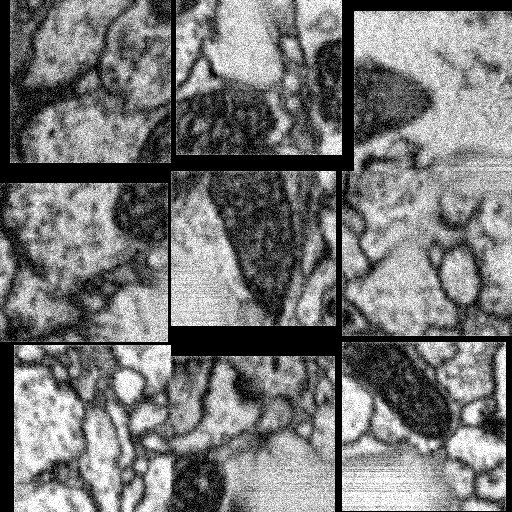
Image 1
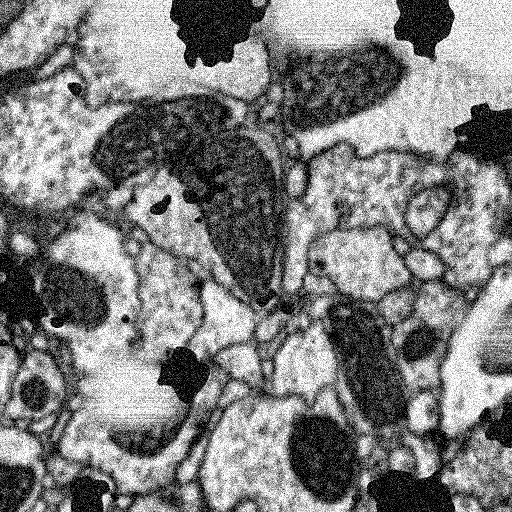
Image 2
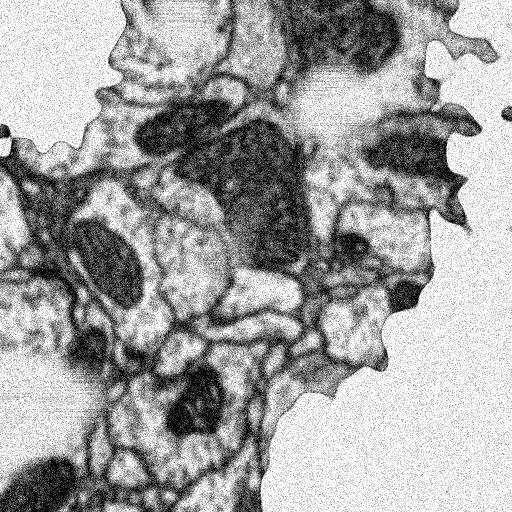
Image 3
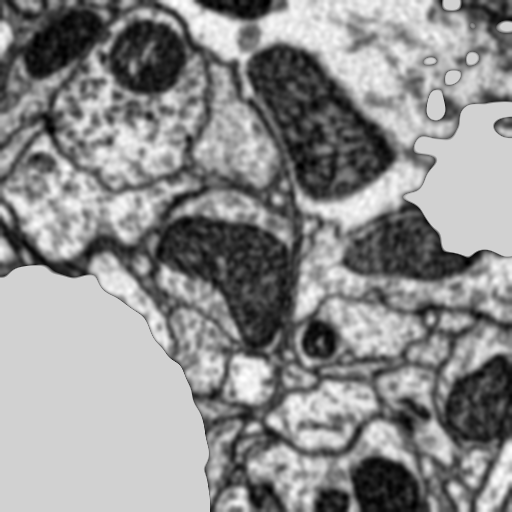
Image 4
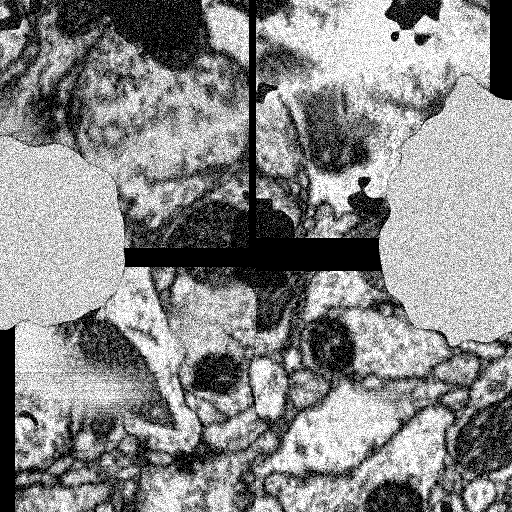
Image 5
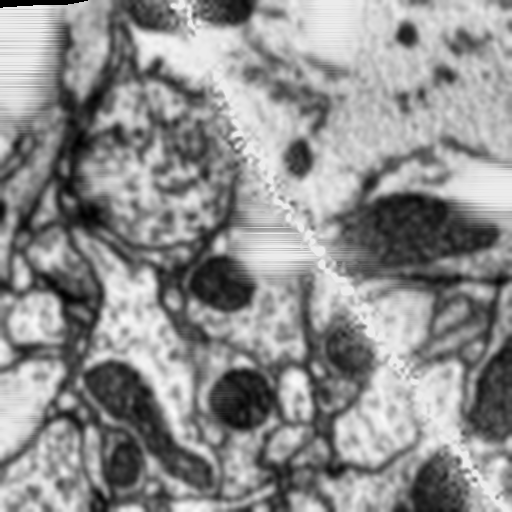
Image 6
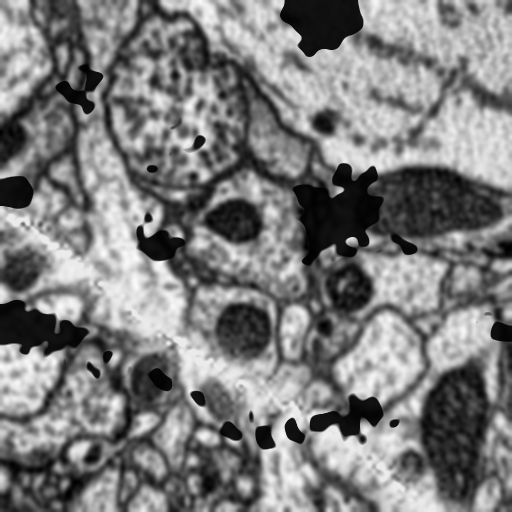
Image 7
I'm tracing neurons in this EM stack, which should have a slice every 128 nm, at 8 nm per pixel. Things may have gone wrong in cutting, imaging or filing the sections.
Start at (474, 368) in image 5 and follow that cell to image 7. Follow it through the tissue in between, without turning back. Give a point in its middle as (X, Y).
(465, 278)

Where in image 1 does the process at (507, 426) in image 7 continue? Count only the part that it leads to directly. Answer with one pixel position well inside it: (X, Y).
(462, 480)

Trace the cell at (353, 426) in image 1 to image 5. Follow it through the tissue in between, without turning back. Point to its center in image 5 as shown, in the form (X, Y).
(332, 440)

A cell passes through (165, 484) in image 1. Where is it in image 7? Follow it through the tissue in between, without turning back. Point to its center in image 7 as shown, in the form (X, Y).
(288, 381)

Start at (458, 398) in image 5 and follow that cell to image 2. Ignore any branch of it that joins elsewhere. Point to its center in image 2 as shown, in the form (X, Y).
(367, 381)

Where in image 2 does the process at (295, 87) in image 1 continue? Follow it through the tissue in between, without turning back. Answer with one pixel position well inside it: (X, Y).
(276, 92)

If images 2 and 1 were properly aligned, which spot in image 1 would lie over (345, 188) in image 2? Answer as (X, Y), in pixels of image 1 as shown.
(371, 209)

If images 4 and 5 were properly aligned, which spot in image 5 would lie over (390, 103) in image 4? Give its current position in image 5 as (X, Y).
(389, 97)

